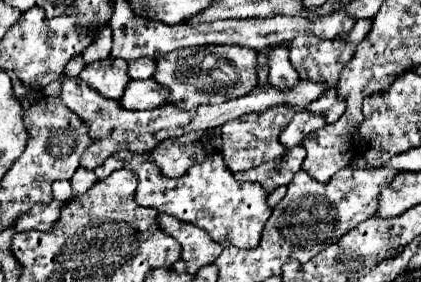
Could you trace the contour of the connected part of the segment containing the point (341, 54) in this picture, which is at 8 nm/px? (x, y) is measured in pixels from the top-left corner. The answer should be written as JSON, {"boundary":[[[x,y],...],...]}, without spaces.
{"boundary":[[[357,20],[349,34],[341,34],[341,38],[335,38],[335,40],[321,40],[317,36],[297,36],[289,46],[289,60],[301,78],[325,82],[327,88],[335,88],[339,82],[341,70],[353,58],[353,50],[369,30],[371,30],[371,20]]]}

